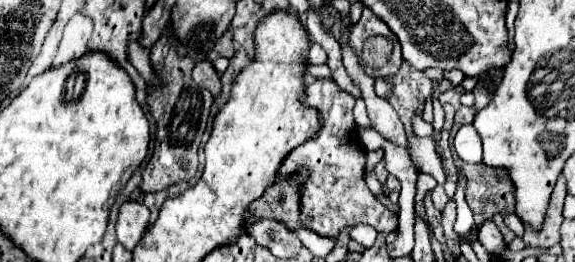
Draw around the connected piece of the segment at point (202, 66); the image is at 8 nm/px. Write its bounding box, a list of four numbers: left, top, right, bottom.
[193,59,221,95]

